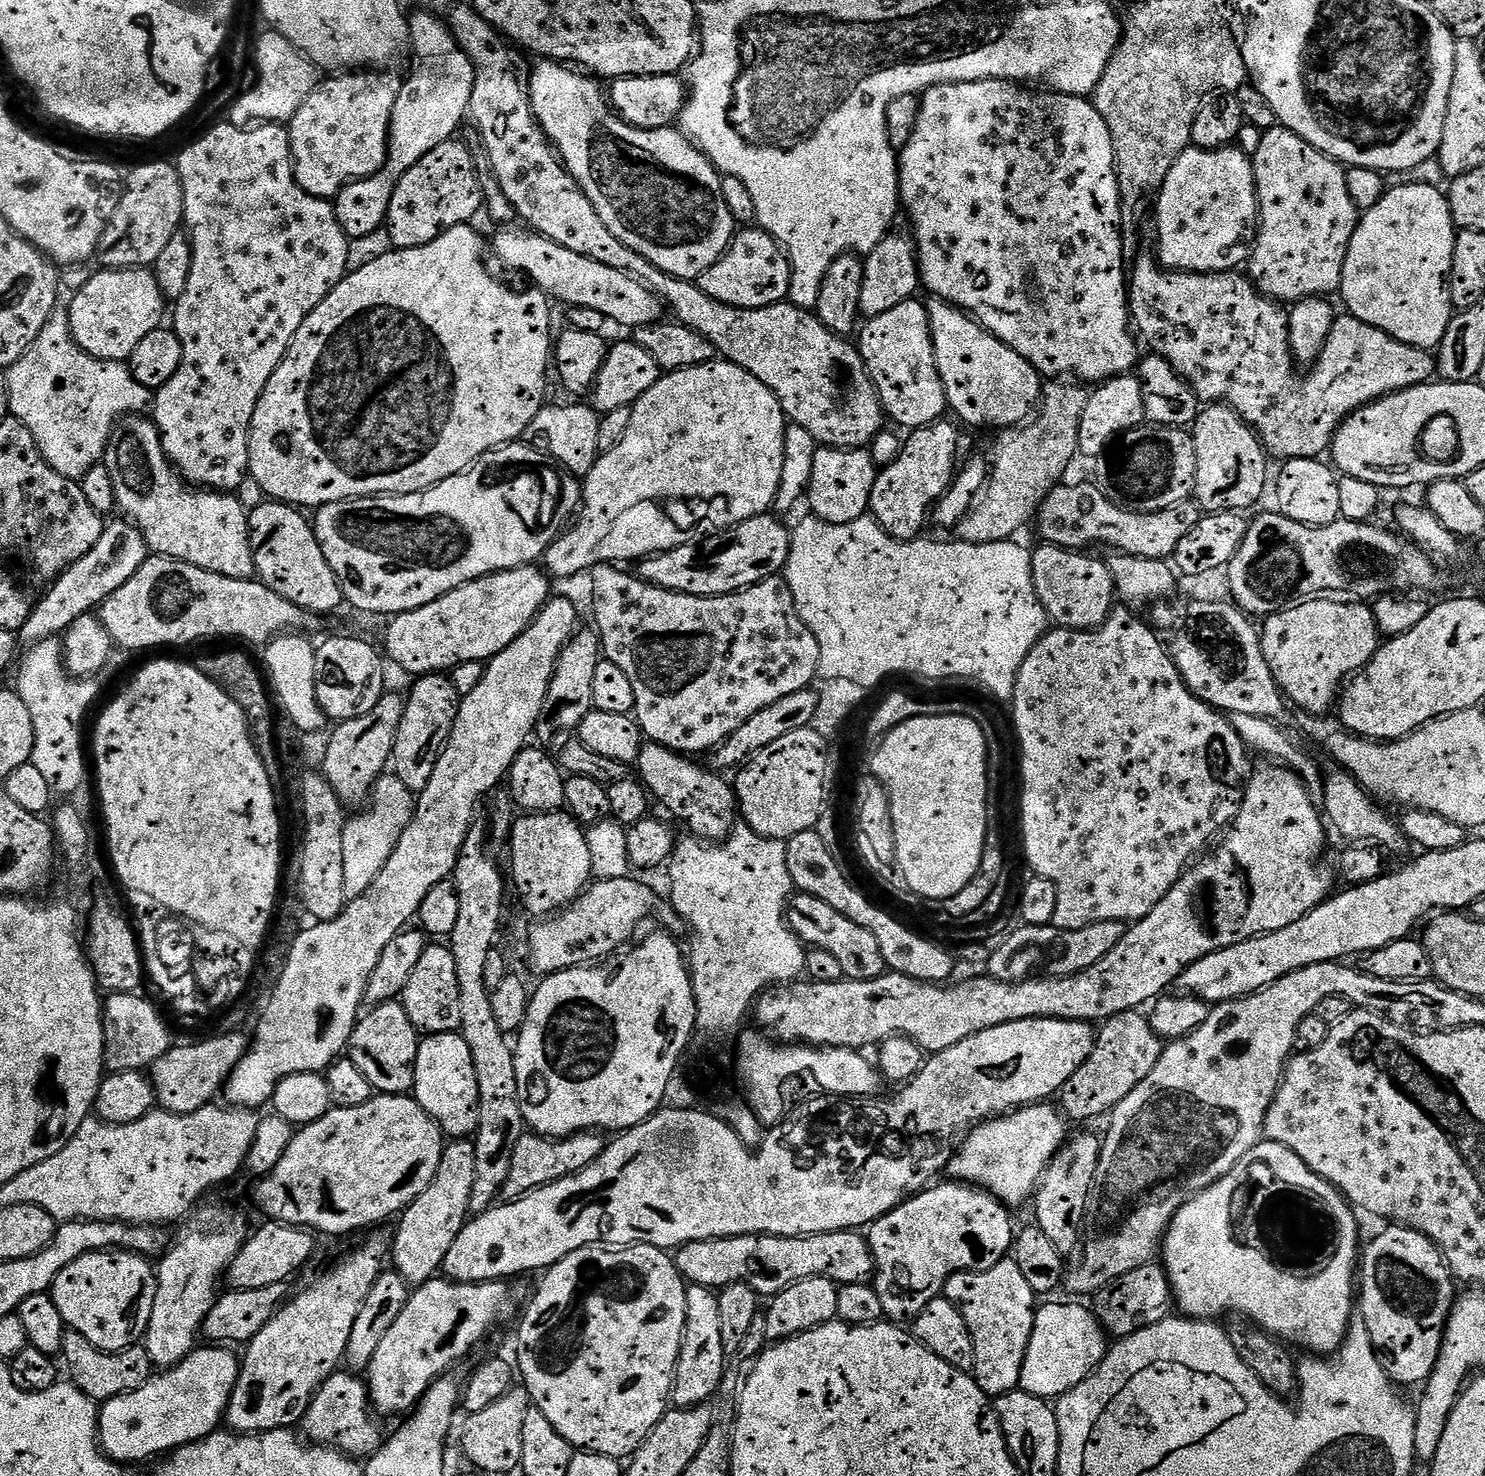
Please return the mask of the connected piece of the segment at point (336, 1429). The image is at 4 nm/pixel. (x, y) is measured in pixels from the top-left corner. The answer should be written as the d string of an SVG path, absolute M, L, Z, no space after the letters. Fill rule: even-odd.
M337 1370L308 1403L302 1429L304 1428L305 1432L303 1435L317 1446L335 1448L337 1452L353 1458L367 1458L381 1446L379 1422L381 1423L374 1415L374 1409L368 1399L367 1383L359 1375L347 1370Z

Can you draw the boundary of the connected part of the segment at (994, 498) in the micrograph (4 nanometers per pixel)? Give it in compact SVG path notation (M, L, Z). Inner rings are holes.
M1048 382L1043 385L1038 411L1035 415L1015 428L1003 429L997 435L1000 437L996 440L996 457L991 457L988 480L982 491L974 498L968 513L956 523L955 539L971 544L1002 542L1010 540L1019 527L1026 527L1033 523L1042 502L1067 477L1064 475L1067 474L1072 459L1077 459L1080 450L1078 422L1082 418L1082 410L1086 410L1089 395L1089 389L1080 382Z

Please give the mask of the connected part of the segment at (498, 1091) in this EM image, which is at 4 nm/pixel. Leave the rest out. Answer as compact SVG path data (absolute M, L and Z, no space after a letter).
M477 822L473 824L470 834L464 843L464 851L458 858L456 863L456 870L454 879L456 881L456 889L458 890L458 902L460 908L458 910L458 923L455 924L454 930L450 937L450 947L454 954L454 967L458 969L458 1006L462 1009L462 1026L459 1033L464 1037L466 1046L470 1046L470 1058L474 1058L474 1074L478 1074L478 1126L474 1133L476 1146L474 1148L474 1190L470 1194L470 1213L479 1214L485 1212L488 1208L493 1207L497 1203L498 1197L504 1191L504 1183L510 1174L510 1158L514 1158L514 1146L518 1146L518 1138L522 1138L526 1131L526 1125L522 1118L522 1106L518 1098L518 1070L514 1070L514 1062L516 1061L516 1054L513 1045L510 1043L509 1037L502 1030L502 1026L498 1026L498 1021L494 1018L494 1010L490 1006L490 998L492 997L491 991L488 990L485 983L485 963L486 956L492 949L497 947L496 935L500 932L500 919L504 916L504 884L506 888L506 876L500 873L500 868L494 861L488 857L488 844L490 845L490 832L487 827L482 826L483 823Z

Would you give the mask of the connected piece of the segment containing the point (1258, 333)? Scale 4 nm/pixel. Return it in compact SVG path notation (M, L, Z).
M1141 251L1135 257L1134 263L1130 268L1130 279L1128 280L1128 311L1130 313L1131 323L1134 325L1135 331L1149 344L1151 351L1157 356L1166 358L1170 362L1170 366L1174 366L1174 370L1184 381L1194 390L1194 394L1205 405L1209 404L1227 404L1233 408L1251 428L1256 431L1260 437L1261 444L1264 445L1269 457L1275 458L1277 461L1297 460L1298 458L1306 458L1314 460L1323 457L1325 453L1331 449L1332 439L1336 436L1338 429L1344 425L1347 416L1352 416L1357 410L1363 408L1366 404L1372 404L1375 400L1380 400L1384 396L1393 396L1395 392L1405 392L1408 388L1413 388L1419 384L1427 384L1433 379L1434 373L1437 371L1435 355L1427 348L1419 348L1418 346L1410 346L1406 342L1398 342L1398 338L1390 338L1390 334L1386 334L1382 330L1378 330L1374 326L1370 326L1366 322L1362 322L1358 318L1347 314L1337 315L1334 326L1330 330L1330 338L1326 338L1326 346L1322 346L1322 354L1317 358L1315 364L1307 369L1305 376L1299 376L1297 365L1292 358L1292 347L1290 346L1290 334L1288 333L1288 312L1285 311L1277 301L1272 297L1264 295L1247 275L1243 276L1243 271L1233 270L1231 272L1178 272L1163 268L1159 259L1151 251Z

